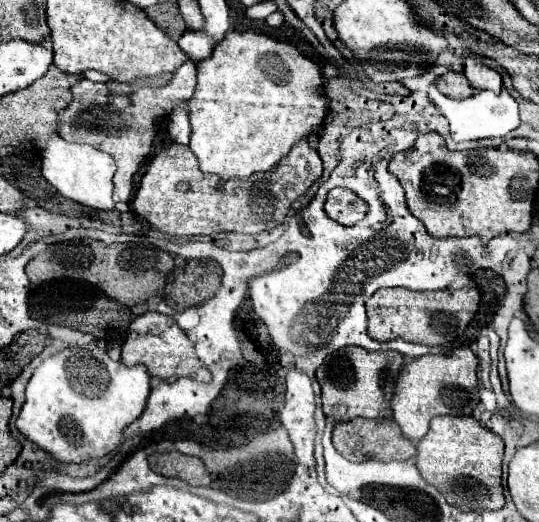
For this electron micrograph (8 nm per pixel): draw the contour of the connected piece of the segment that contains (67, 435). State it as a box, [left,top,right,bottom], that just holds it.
[16,347,150,463]

